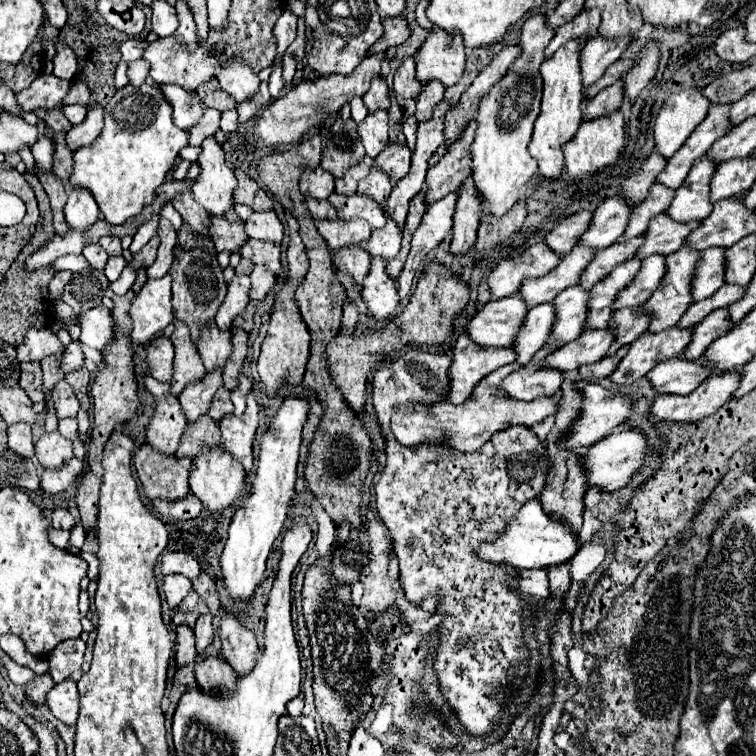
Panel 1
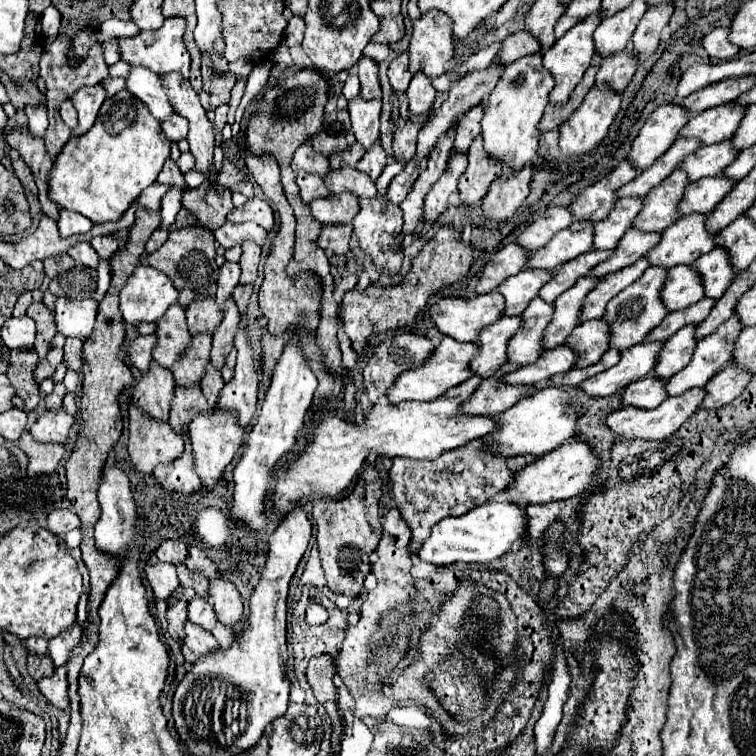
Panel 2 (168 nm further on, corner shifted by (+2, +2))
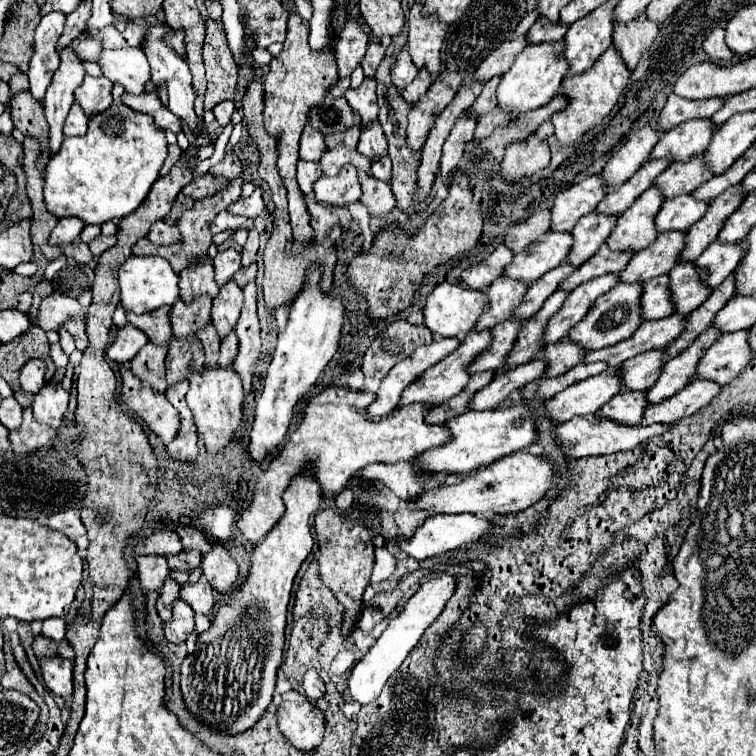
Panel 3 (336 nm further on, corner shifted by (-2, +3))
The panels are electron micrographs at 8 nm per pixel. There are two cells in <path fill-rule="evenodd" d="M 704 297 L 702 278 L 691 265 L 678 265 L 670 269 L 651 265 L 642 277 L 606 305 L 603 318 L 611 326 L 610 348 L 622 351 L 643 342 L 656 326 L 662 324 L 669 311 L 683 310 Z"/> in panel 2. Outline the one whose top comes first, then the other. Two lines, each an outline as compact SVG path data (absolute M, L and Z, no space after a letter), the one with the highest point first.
M651 265L649 269L645 270L642 277L630 284L625 290L622 290L618 296L612 298L606 305L606 313L604 313L603 318L611 326L610 348L620 351L629 349L643 342L644 338L656 326L662 324L669 313L666 305L662 302L661 296L662 289L666 285L667 275L668 269L664 266L659 268Z
M691 265L673 266L668 269L661 296L667 311L688 308L705 297L702 278Z

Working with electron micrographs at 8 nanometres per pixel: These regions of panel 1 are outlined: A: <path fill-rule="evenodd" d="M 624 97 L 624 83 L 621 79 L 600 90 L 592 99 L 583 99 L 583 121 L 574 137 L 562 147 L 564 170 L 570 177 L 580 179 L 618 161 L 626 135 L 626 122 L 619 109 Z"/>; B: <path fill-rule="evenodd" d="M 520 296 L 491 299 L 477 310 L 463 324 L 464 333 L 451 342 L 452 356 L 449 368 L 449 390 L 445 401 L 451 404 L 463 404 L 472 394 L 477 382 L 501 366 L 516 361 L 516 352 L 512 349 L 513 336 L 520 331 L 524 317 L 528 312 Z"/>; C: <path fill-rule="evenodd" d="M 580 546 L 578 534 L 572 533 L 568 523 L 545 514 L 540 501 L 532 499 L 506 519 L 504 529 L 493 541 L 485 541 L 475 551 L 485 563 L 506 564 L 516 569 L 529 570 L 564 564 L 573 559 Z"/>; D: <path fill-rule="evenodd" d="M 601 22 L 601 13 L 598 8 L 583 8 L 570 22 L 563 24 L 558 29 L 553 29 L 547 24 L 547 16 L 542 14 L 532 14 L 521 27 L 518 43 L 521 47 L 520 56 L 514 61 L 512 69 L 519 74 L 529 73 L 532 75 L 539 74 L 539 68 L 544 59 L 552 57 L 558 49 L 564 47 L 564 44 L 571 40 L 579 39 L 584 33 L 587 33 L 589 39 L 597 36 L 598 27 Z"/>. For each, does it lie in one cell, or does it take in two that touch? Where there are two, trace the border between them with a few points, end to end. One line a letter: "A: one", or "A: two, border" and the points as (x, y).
A: two, border (618, 109), (612, 110), (606, 115), (599, 115), (592, 119), (583, 119)
B: two, border (464, 333), (475, 343), (483, 346), (511, 347)
C: one
D: two, border (555, 29), (544, 49), (545, 58)

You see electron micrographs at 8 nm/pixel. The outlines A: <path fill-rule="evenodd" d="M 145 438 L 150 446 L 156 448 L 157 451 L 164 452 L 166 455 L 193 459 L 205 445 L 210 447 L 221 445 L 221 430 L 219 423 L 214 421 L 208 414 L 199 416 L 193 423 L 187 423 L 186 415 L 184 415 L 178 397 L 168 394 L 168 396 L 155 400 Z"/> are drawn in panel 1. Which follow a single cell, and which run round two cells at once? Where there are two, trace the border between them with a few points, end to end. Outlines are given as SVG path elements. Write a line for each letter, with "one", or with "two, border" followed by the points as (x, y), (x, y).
A: two, border (187, 423), (179, 438), (175, 454)

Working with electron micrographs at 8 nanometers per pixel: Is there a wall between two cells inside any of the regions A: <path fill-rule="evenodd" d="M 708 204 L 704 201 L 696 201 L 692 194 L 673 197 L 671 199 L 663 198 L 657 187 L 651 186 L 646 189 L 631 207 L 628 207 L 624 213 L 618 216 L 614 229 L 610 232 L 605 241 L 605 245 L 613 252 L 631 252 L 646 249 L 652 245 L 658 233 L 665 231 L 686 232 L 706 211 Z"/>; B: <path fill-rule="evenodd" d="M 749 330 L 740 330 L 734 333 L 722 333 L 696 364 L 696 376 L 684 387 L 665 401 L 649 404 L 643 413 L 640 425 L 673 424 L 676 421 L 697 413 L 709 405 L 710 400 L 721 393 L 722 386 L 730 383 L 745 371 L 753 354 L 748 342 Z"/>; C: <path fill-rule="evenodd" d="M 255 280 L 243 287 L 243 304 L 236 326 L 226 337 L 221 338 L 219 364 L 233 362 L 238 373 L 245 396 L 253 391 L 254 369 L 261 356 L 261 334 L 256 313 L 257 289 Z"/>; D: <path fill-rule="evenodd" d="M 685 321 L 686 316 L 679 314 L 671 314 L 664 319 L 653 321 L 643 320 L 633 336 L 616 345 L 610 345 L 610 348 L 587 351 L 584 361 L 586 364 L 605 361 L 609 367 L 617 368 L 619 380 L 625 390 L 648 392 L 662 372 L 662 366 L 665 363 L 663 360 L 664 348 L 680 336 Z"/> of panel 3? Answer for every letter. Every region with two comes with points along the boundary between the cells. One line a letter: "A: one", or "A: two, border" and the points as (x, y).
A: two, border (664, 198), (653, 220), (657, 233)
B: two, border (695, 377), (698, 376), (706, 380), (712, 380), (721, 386)
C: two, border (233, 329), (238, 342), (238, 349), (233, 361)
D: two, border (663, 348), (654, 348), (641, 352), (616, 367)

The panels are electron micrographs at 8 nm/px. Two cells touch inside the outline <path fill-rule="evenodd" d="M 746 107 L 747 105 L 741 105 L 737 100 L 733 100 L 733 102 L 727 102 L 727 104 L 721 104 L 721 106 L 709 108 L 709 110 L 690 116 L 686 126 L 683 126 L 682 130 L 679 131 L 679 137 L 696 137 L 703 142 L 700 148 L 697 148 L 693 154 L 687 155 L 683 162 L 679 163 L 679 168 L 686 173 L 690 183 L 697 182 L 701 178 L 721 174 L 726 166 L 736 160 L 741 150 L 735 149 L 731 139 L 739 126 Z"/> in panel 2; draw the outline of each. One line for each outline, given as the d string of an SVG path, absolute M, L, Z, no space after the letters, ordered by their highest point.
M733 100L691 115L686 126L679 131L679 137L696 137L703 145L722 143L725 138L733 137L746 107Z
M725 138L722 143L714 145L702 145L679 163L679 168L686 173L690 183L721 174L726 166L736 160L741 150L735 149L731 139Z

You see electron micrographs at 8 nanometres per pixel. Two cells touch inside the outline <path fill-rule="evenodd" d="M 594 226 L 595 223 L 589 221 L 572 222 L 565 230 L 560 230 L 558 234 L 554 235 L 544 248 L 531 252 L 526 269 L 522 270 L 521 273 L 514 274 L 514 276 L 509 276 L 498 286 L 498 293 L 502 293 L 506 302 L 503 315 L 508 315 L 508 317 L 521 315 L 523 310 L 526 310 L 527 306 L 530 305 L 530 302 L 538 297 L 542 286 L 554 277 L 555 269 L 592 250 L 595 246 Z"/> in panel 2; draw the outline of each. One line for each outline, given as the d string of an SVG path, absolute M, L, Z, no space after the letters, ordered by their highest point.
M575 221L554 235L544 248L531 252L526 269L555 271L562 264L593 249L595 223Z
M534 268L524 269L521 273L506 278L497 289L506 302L503 315L508 317L521 315L530 302L538 297L542 286L554 275L555 271Z

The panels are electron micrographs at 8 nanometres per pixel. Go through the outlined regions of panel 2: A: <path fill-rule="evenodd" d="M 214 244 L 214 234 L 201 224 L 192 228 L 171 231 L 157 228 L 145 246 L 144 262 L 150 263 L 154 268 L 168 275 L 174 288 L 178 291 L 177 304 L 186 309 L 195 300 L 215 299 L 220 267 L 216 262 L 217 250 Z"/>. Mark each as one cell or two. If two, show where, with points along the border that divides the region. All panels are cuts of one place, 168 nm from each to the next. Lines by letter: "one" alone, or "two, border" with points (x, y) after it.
A: two, border (169, 231), (166, 239), (156, 249), (146, 254)

